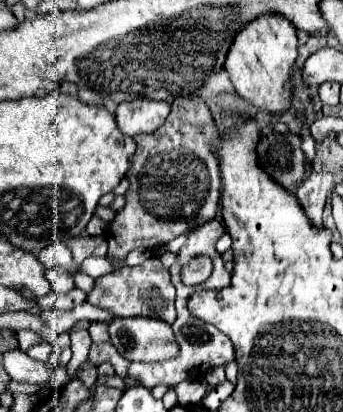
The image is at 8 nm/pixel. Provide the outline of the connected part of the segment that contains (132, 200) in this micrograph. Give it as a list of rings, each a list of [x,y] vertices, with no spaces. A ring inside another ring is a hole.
[[[174,99],[168,119],[150,135],[136,135],[136,155],[128,171],[130,187],[124,209],[116,213],[108,233],[108,259],[124,265],[126,255],[136,249],[166,245],[178,235],[210,221],[218,213],[220,167],[212,151],[218,129],[202,99]]]

